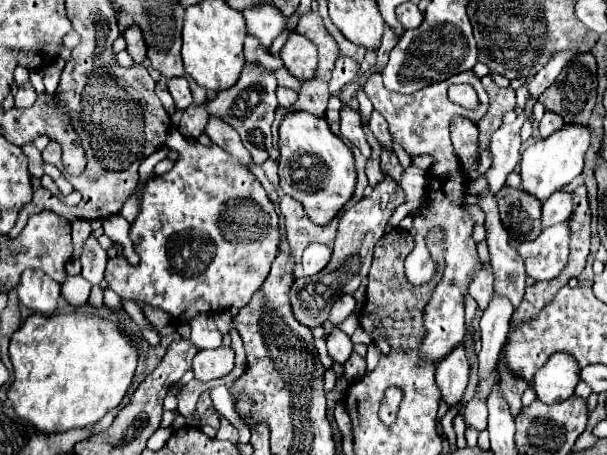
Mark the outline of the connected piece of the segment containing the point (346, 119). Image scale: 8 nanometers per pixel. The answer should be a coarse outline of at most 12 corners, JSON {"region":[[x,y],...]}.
{"region":[[341,109],[341,133],[365,157],[371,147],[365,139],[359,111]]}

